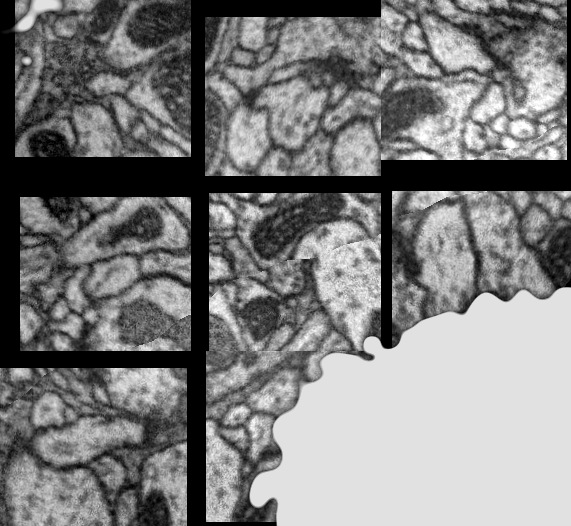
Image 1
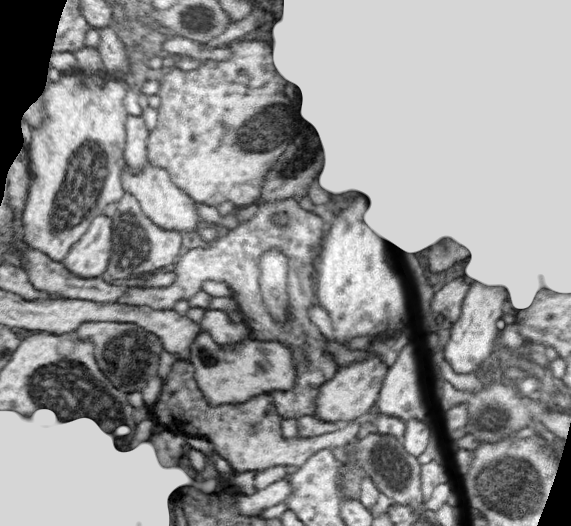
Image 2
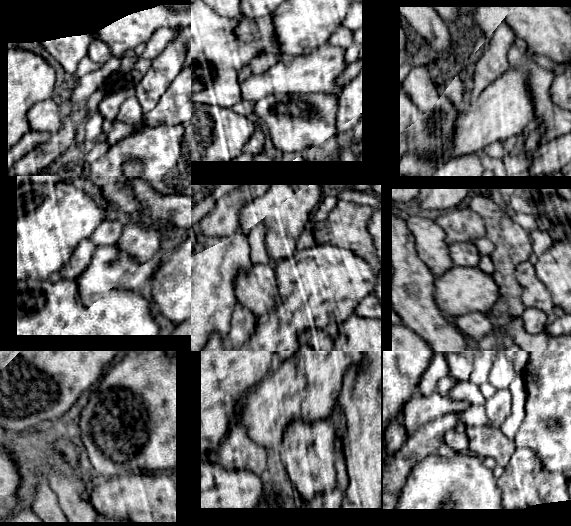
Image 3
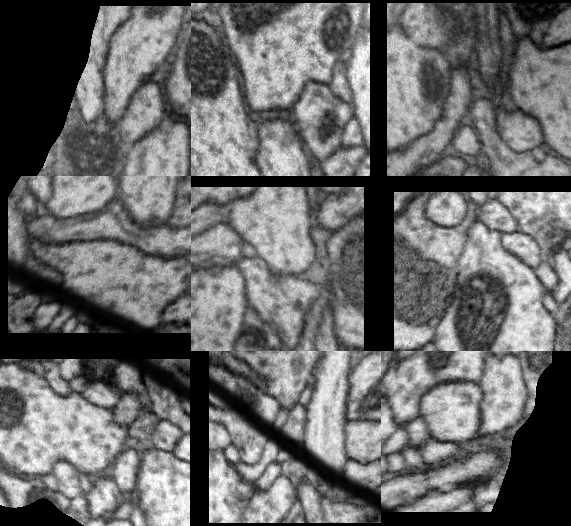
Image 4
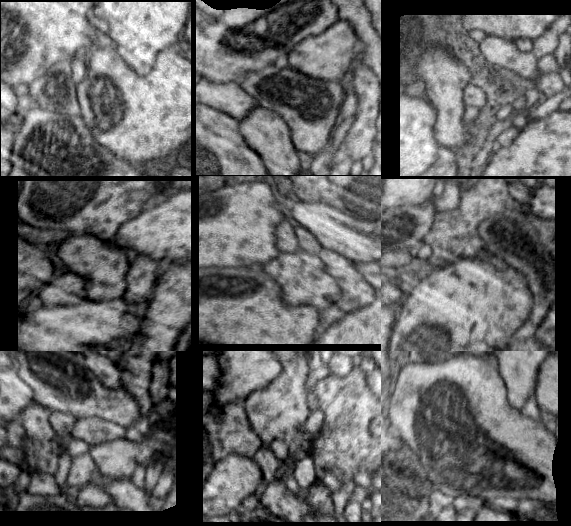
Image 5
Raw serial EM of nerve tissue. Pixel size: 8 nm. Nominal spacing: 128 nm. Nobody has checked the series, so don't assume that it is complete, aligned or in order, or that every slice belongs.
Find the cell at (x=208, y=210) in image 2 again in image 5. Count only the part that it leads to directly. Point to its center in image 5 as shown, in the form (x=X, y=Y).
(x=447, y=200)

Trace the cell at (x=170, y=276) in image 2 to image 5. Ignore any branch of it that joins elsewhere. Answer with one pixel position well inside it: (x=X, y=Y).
(x=348, y=106)

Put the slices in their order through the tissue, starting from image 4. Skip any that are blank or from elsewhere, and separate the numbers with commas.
4, 3, 1, 5, 2

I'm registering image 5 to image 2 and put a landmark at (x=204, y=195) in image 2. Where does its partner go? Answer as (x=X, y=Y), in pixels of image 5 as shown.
(x=251, y=164)

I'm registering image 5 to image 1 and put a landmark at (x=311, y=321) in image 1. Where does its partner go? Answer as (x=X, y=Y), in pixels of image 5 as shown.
(x=413, y=273)

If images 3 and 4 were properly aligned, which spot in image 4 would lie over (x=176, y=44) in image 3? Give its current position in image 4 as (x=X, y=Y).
(x=558, y=285)

